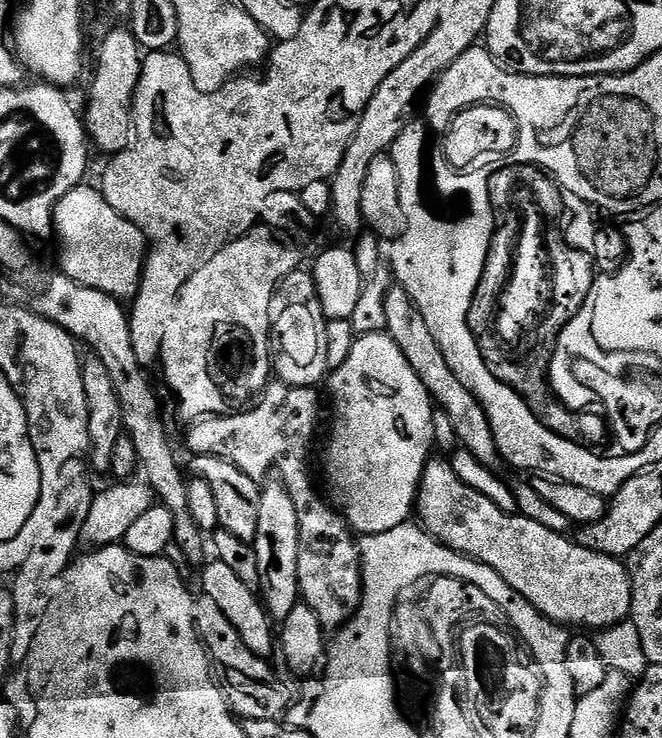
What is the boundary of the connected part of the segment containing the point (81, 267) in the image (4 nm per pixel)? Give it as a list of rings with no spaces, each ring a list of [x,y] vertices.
[[[81,182],[56,203],[54,236],[60,239],[59,271],[63,275],[87,288],[102,290],[121,302],[135,297],[148,255],[148,241],[142,229],[106,202],[99,187],[91,188],[88,182]]]

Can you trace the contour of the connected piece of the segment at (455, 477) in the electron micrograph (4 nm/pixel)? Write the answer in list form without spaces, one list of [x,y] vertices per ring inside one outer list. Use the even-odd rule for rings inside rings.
[[[429,459],[424,468],[415,507],[425,532],[461,556],[490,566],[516,593],[561,626],[581,624],[581,629],[599,630],[629,619],[632,580],[617,557],[567,540],[567,535],[538,526],[525,516],[507,516],[486,493],[471,488],[446,461],[436,459]]]

